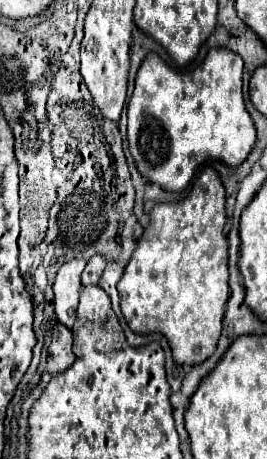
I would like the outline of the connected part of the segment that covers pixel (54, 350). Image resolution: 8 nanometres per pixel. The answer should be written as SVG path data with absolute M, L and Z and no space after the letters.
M56 323L52 333L52 343L48 347L48 361L46 361L48 373L56 375L66 371L66 367L70 367L74 359L76 355L72 353L72 331L66 325Z

